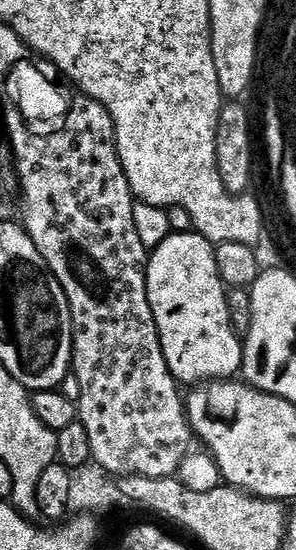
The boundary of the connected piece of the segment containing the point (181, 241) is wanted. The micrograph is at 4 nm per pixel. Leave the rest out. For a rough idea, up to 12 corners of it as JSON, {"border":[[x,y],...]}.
{"border":[[171,232],[147,263],[165,363],[234,378],[243,341],[215,245]]}

